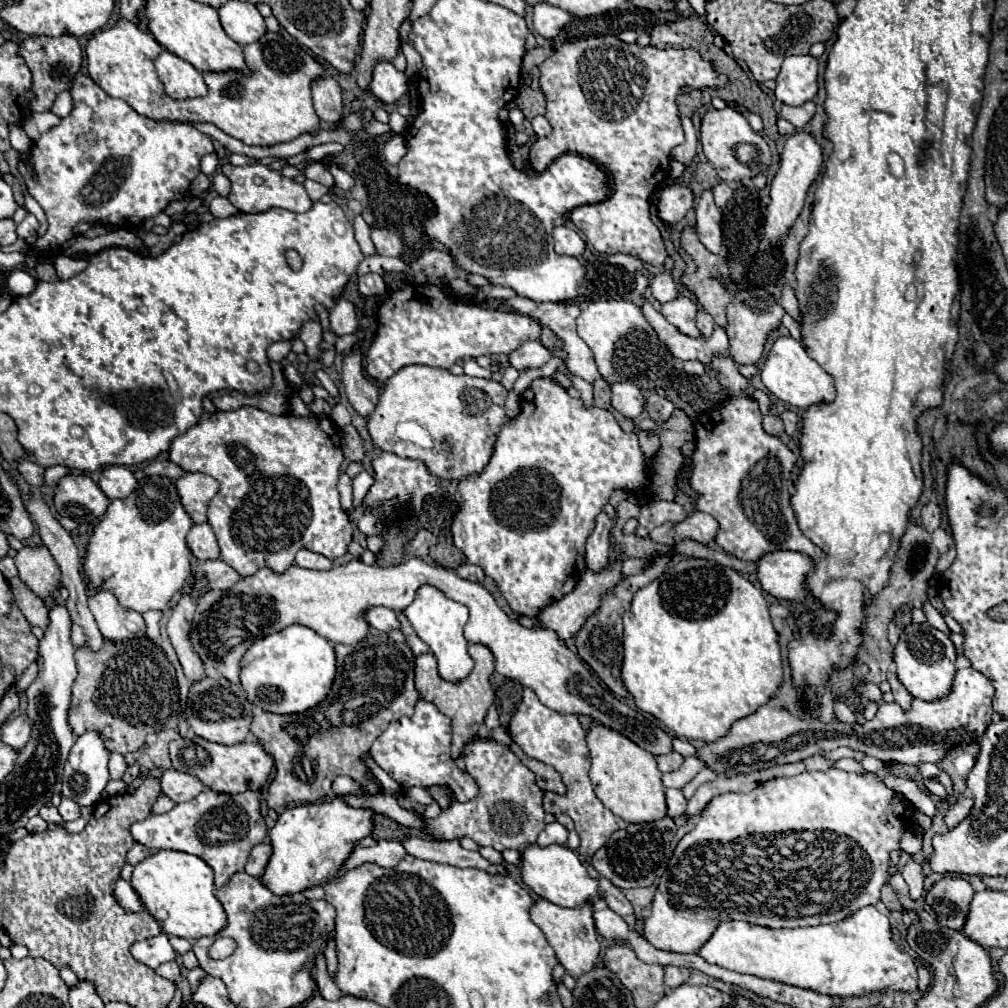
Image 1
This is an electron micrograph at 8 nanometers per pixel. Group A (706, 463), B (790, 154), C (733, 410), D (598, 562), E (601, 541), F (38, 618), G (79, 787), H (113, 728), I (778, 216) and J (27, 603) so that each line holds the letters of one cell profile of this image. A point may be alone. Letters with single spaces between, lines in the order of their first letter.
A C
B I
D E
F J
G
H

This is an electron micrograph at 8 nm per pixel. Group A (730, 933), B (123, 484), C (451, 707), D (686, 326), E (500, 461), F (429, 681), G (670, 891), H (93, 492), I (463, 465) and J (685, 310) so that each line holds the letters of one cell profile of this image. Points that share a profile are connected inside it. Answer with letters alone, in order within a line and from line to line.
A
B
C F
D J
E
G
H
I

